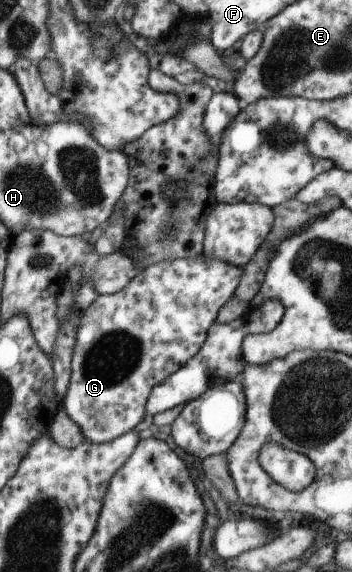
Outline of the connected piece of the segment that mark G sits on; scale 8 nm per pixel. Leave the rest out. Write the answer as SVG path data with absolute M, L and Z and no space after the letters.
M201 253L191 259L178 259L172 262L161 262L150 265L144 271L137 272L137 275L116 294L101 294L97 296L97 299L86 309L78 325L76 344L74 345L72 355L72 372L69 378L68 390L64 395L61 405L61 408L66 411L66 414L73 420L73 423L79 426L85 441L92 444L113 441L125 435L129 430L132 430L141 421L143 415L145 415L146 403L151 390L162 381L165 381L172 373L175 373L175 370L182 368L201 349L201 346L206 342L208 329L217 319L219 309L233 298L235 288L239 285L243 272L243 268L233 268L222 261L206 258Z

